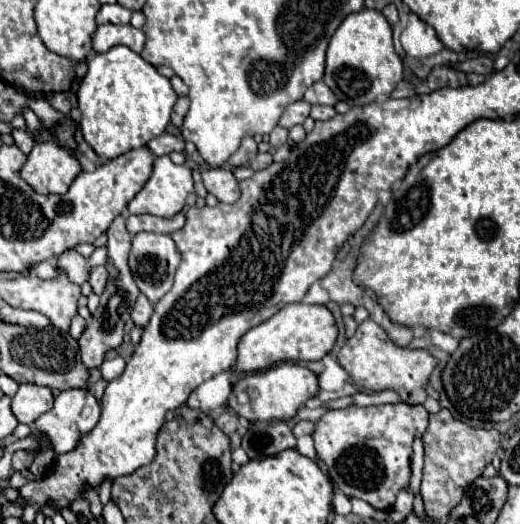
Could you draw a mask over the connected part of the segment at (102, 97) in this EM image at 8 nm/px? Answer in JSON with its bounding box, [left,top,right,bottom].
[78,46,176,162]

